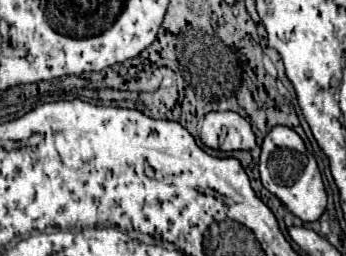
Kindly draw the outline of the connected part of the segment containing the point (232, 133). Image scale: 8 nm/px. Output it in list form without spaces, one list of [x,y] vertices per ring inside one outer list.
[[[209,112],[199,136],[213,150],[251,150],[255,146],[251,124],[237,112]]]

